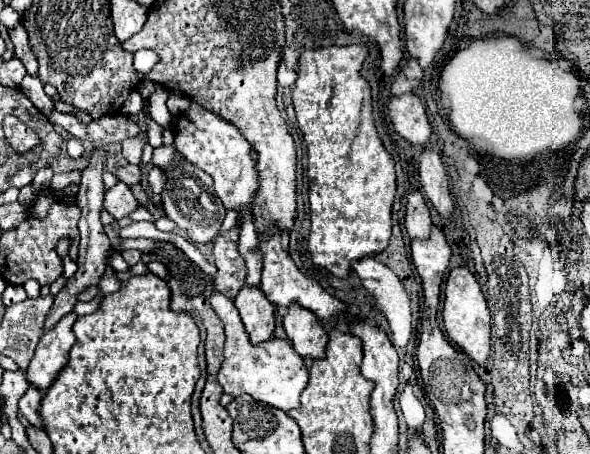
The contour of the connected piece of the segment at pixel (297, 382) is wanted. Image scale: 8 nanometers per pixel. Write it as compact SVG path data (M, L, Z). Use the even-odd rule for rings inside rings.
M215 288L211 294L211 306L221 318L221 322L225 324L225 336L227 336L225 348L223 348L225 362L219 370L219 382L223 390L233 396L251 394L255 400L265 402L273 408L281 408L283 412L289 412L291 408L299 408L301 406L299 396L309 382L309 370L305 368L305 362L295 354L295 348L291 346L291 342L287 342L287 338L285 340L269 338L267 342L259 346L251 344L251 340L247 338L247 332L243 330L243 322L239 318L239 312L235 310L233 300L225 298Z

